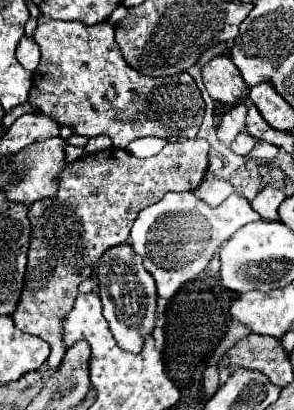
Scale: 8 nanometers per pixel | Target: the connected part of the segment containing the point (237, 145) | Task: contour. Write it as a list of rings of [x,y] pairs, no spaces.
[[[243,131],[243,133],[237,135],[237,139],[235,139],[229,147],[231,147],[237,155],[249,155],[255,145],[257,145],[257,139],[253,139],[251,135],[247,135],[247,131]]]

